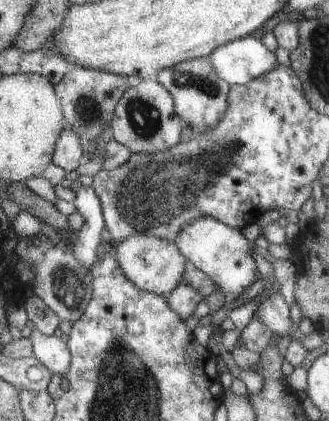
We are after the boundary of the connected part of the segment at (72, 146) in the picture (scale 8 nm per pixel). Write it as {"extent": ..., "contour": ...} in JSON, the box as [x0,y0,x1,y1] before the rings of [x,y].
{"extent":[53,125,84,176],"contour":[[[66,125],[57,143],[53,164],[64,169],[68,176],[74,176],[75,168],[79,168],[84,160],[84,150],[79,135],[71,125]]]}

